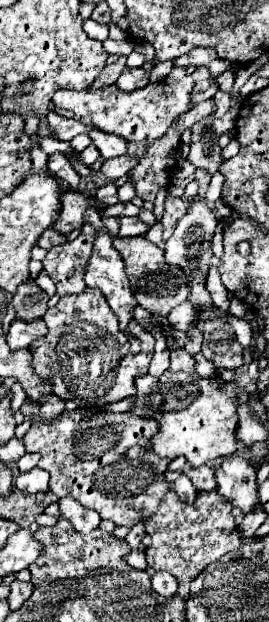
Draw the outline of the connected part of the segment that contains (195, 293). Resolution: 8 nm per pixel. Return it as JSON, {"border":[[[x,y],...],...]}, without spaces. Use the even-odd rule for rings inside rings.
{"border":[[[194,199],[186,211],[186,215],[178,221],[176,225],[176,231],[174,235],[166,241],[166,261],[170,265],[180,265],[184,269],[184,273],[192,275],[192,293],[188,297],[188,301],[192,301],[194,305],[200,305],[202,313],[200,313],[200,319],[204,321],[204,317],[212,317],[212,313],[224,313],[222,309],[216,309],[212,303],[210,303],[210,295],[204,287],[204,279],[206,279],[206,273],[208,273],[208,267],[210,267],[210,259],[212,259],[212,237],[214,237],[214,231],[216,231],[216,225],[218,225],[218,219],[216,219],[216,213],[210,205],[206,205],[204,201],[198,201]]]}

